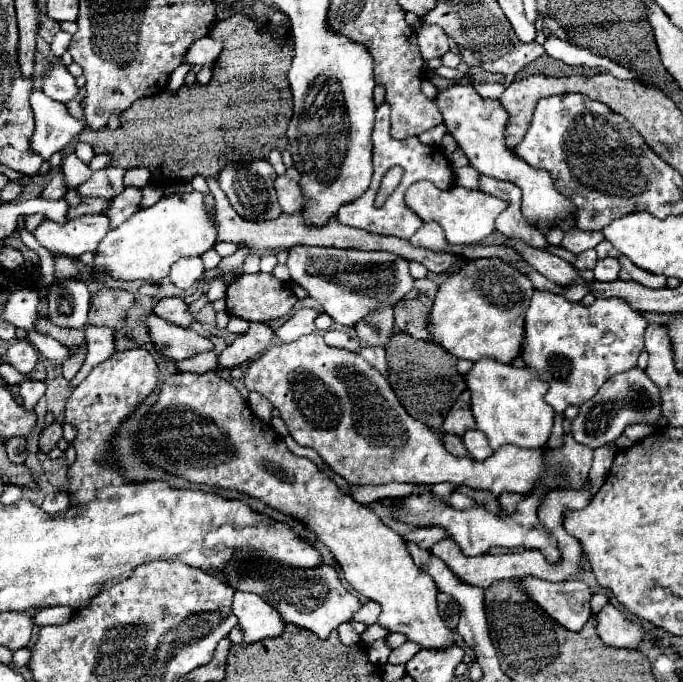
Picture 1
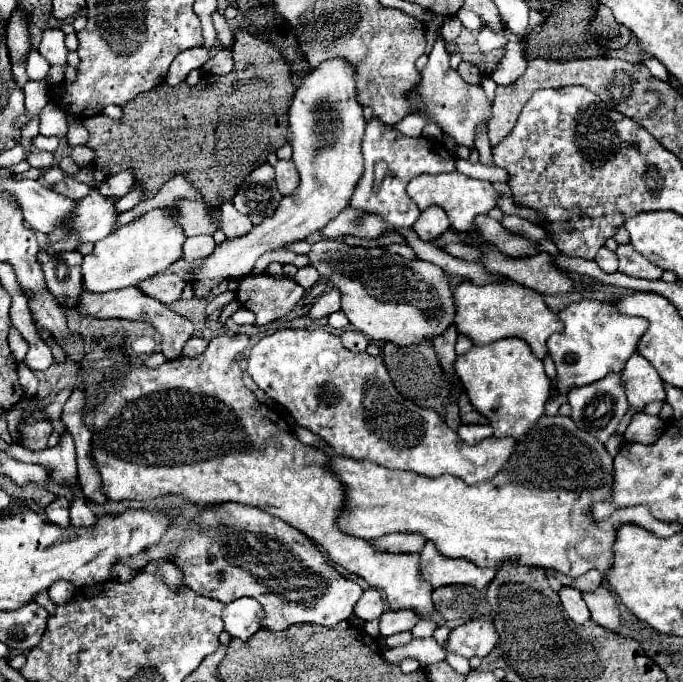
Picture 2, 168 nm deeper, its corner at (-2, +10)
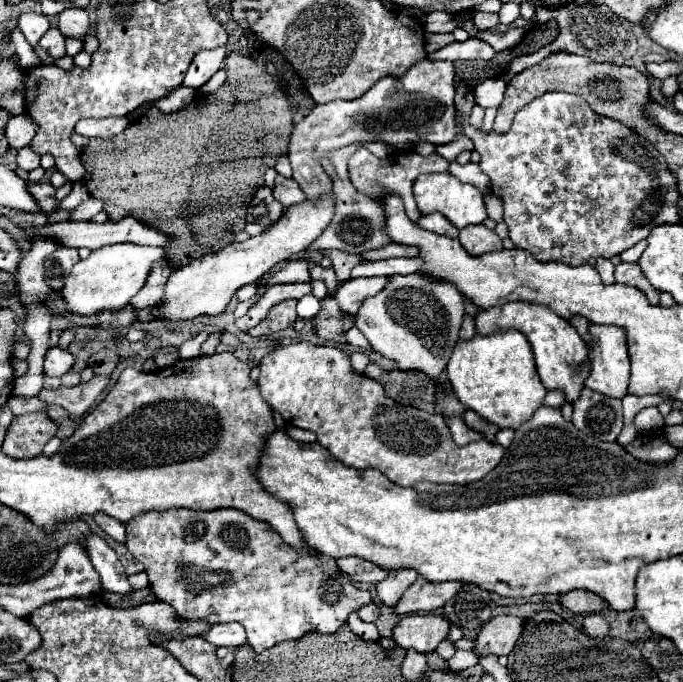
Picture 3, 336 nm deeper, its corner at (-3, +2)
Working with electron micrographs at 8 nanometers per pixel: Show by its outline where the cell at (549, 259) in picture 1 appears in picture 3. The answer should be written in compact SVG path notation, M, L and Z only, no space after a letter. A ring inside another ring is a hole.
M472 224L460 230L460 244L470 256L482 256L486 252L502 250L502 240L494 230L488 230L484 224Z

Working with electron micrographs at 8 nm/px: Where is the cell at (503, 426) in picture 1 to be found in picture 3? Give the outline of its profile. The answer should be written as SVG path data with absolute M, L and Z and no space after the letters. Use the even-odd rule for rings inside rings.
M516 330L492 336L474 336L468 342L458 340L446 370L458 400L484 420L498 424L500 430L518 430L542 406L546 396L546 388L536 372L530 342Z

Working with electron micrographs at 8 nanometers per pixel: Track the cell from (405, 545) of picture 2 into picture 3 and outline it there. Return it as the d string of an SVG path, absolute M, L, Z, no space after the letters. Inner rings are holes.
M350 556L350 558L338 558L336 560L340 570L350 574L352 580L356 582L368 582L368 584L376 584L380 580L384 580L388 576L388 570L368 562L368 560L362 560L362 558L356 558L356 556Z

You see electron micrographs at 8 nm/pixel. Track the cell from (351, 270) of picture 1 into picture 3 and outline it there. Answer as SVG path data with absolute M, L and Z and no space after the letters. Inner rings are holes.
M422 272L408 276L394 274L388 276L386 288L360 304L354 326L368 338L378 354L398 362L398 368L422 370L438 380L458 342L458 330L464 318L462 306L464 296L452 282L436 280Z

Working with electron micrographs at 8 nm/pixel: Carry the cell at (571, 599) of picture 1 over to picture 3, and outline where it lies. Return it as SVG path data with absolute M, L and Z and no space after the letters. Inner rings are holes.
M586 614L582 620L584 632L592 638L608 638L608 622L600 614Z

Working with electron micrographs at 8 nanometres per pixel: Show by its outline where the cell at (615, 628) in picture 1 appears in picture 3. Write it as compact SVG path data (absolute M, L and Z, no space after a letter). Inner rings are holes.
M572 590L562 596L562 606L576 614L598 614L604 606L604 600L588 590Z

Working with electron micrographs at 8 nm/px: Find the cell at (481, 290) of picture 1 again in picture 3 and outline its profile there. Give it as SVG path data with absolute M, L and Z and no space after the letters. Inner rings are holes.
M508 302L502 306L492 306L488 310L478 310L478 314L474 316L474 324L476 324L476 334L482 336L490 336L500 330L522 332L532 344L532 352L536 356L536 368L542 384L548 390L560 388L566 394L568 402L572 402L578 396L578 392L584 388L582 378L586 378L586 370L578 370L578 366L586 360L586 344L582 336L570 326L570 322L556 316L552 310L530 302Z

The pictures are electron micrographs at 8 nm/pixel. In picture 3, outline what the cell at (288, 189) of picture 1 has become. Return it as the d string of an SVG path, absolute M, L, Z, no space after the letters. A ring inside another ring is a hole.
M276 176L276 184L274 184L274 198L278 202L282 202L282 206L292 206L298 204L306 198L306 194L302 192L302 188L298 186L298 182L294 178L284 178L284 176Z

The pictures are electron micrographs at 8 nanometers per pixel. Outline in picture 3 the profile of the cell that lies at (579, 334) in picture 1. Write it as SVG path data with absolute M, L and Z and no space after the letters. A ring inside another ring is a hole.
M590 324L588 332L592 336L592 344L588 346L588 366L590 374L584 380L584 386L614 398L622 398L628 394L628 378L630 378L630 358L626 346L626 330L618 326L598 326ZM598 342L598 344L594 344Z

